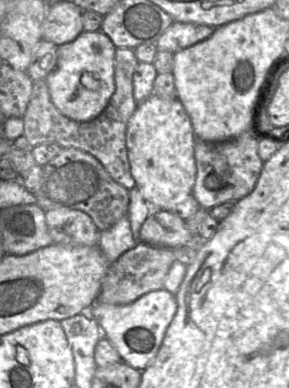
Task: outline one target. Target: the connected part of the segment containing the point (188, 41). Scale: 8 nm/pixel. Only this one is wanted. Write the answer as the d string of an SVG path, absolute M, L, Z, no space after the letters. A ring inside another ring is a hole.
M174 21L155 43L158 51L172 54L210 37L214 27Z

